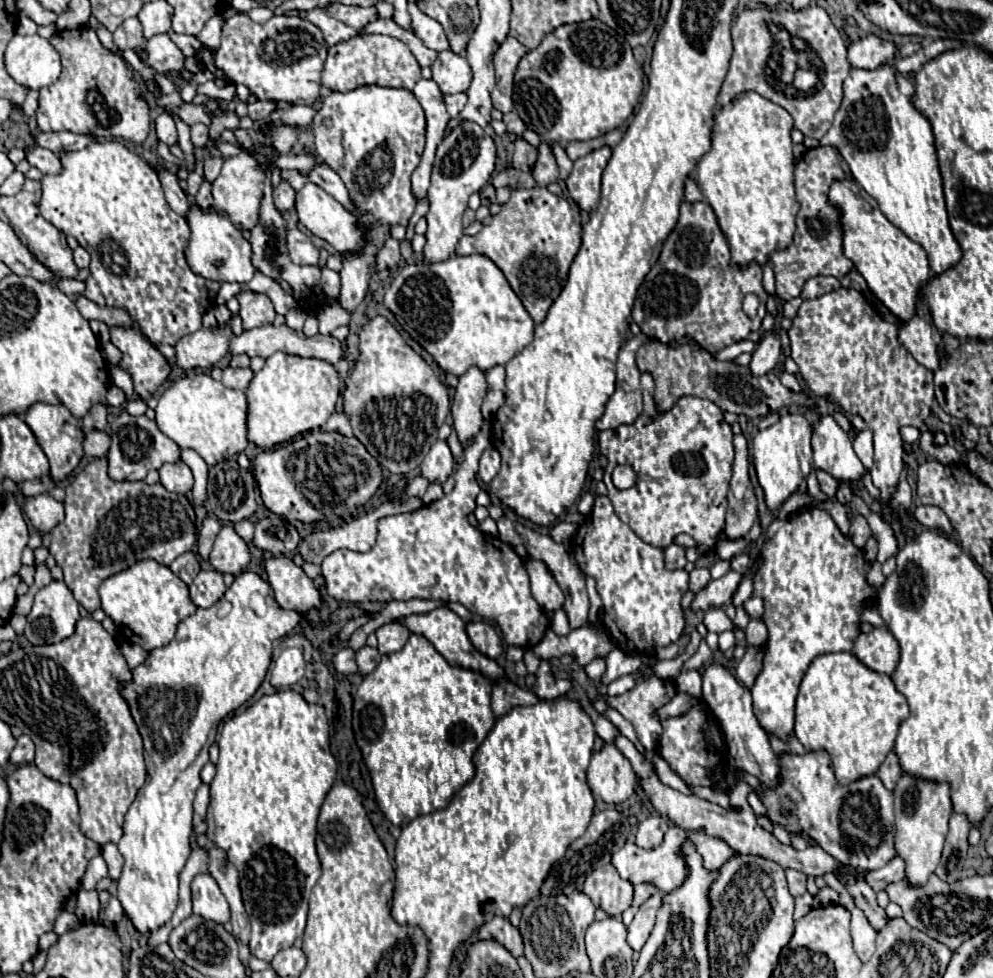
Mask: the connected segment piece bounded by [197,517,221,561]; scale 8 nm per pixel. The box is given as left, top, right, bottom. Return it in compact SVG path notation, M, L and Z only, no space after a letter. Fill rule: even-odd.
M207 517L203 521L203 525L199 529L199 539L197 539L197 551L199 551L201 559L205 559L205 561L209 559L209 553L211 553L211 547L213 547L213 541L215 541L219 529L221 529L221 525L215 519Z

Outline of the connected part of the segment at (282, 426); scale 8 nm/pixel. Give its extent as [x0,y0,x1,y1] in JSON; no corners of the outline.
[245,353,339,449]

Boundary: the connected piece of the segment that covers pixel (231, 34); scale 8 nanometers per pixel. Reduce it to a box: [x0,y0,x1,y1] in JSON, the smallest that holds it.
[215,15,327,105]

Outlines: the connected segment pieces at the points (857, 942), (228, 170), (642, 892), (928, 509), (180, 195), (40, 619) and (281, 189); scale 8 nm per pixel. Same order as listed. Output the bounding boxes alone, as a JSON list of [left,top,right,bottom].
[[851,909,877,961],[213,151,265,231],[633,883,659,907],[913,505,953,535],[159,169,191,217],[25,581,79,645],[273,181,295,213]]

